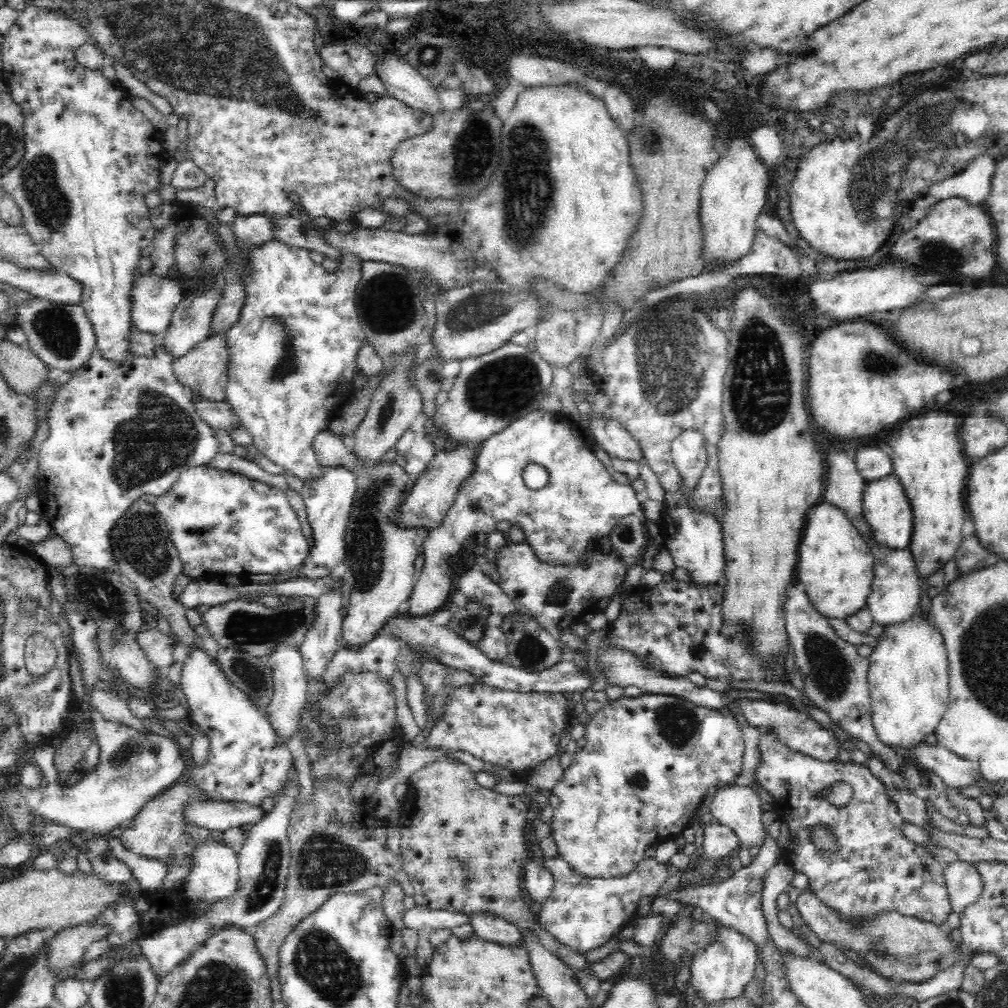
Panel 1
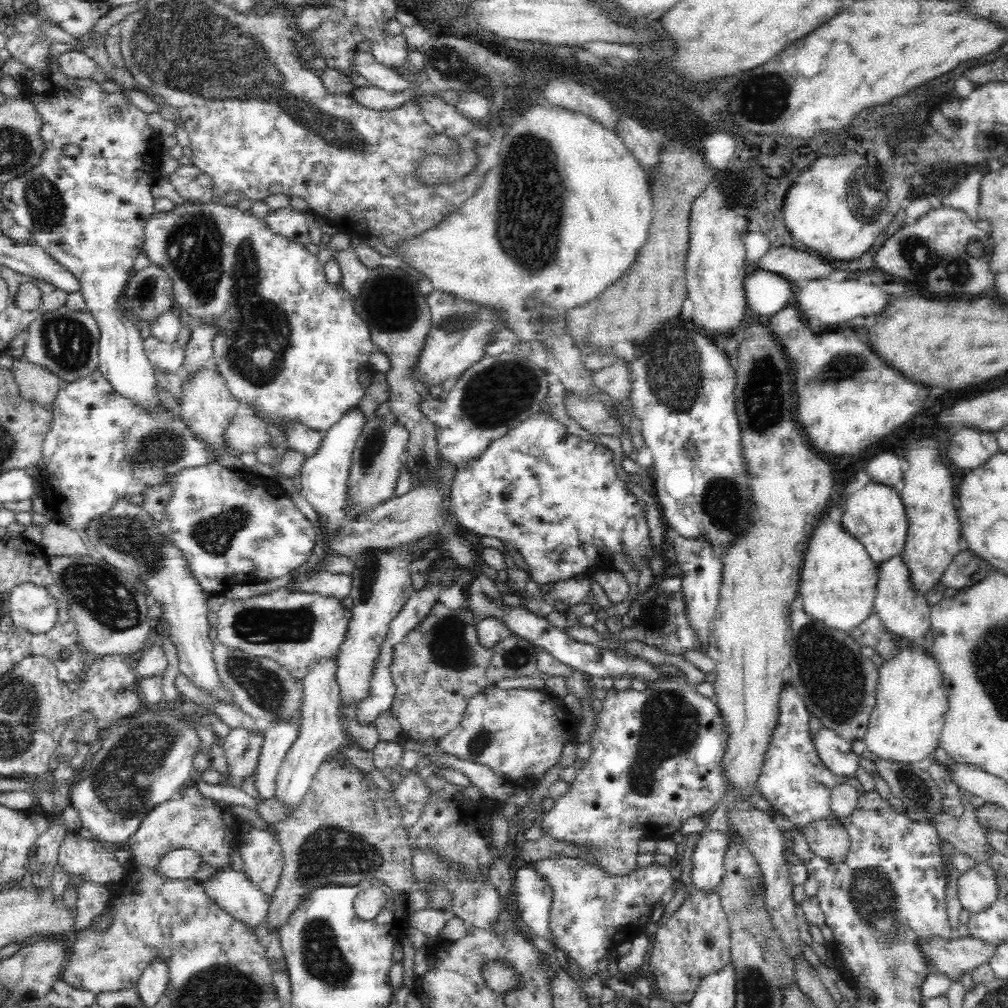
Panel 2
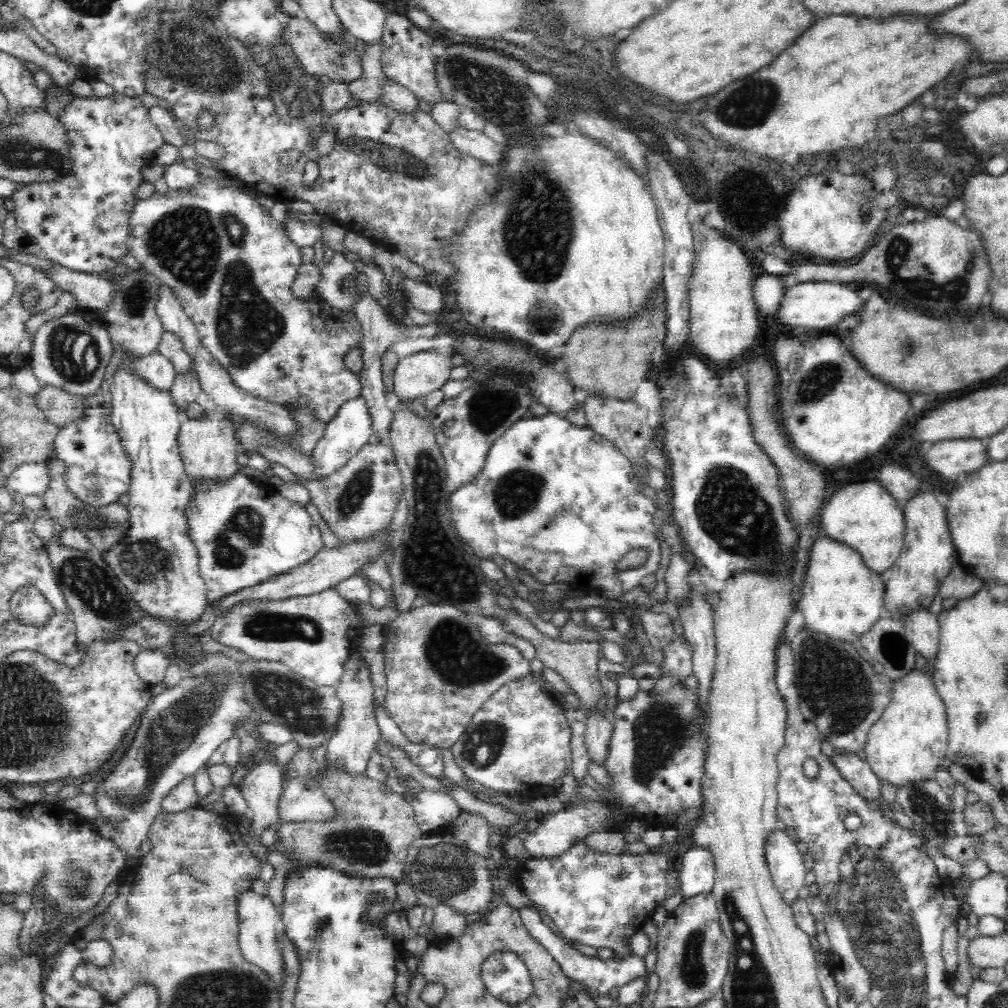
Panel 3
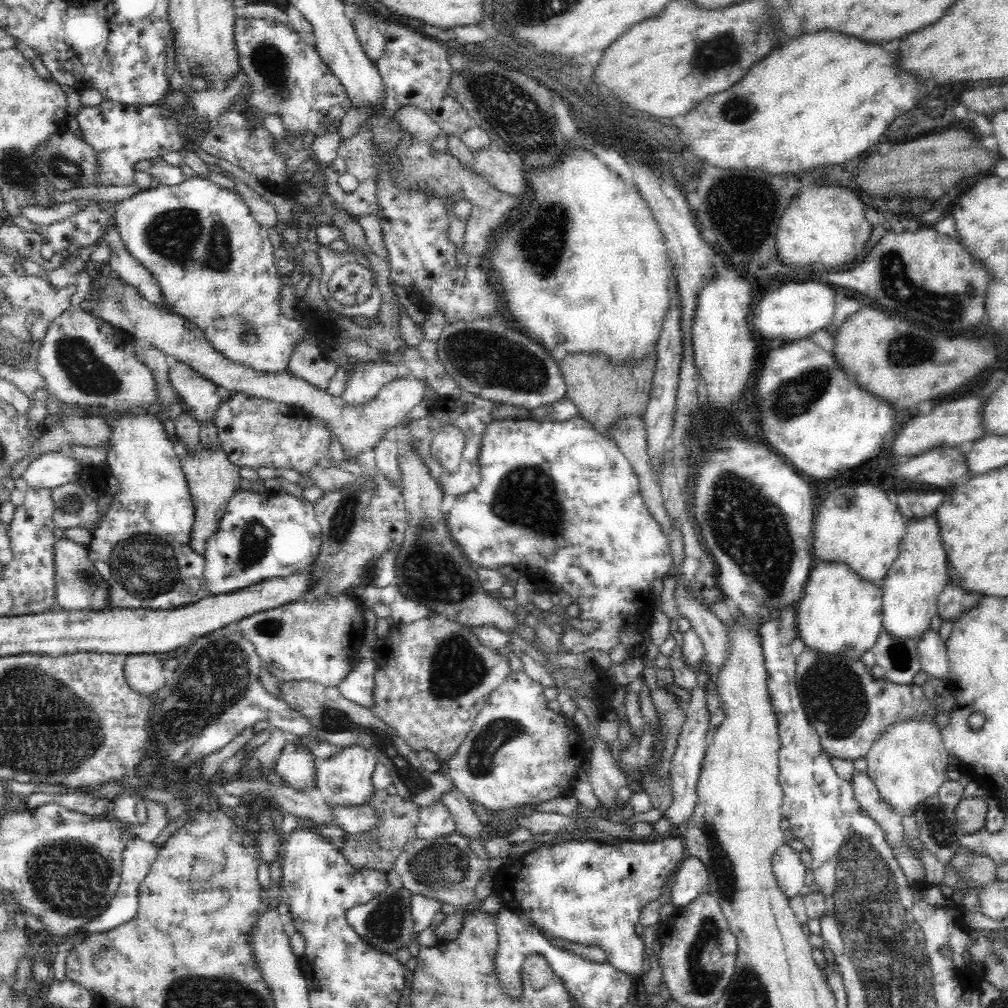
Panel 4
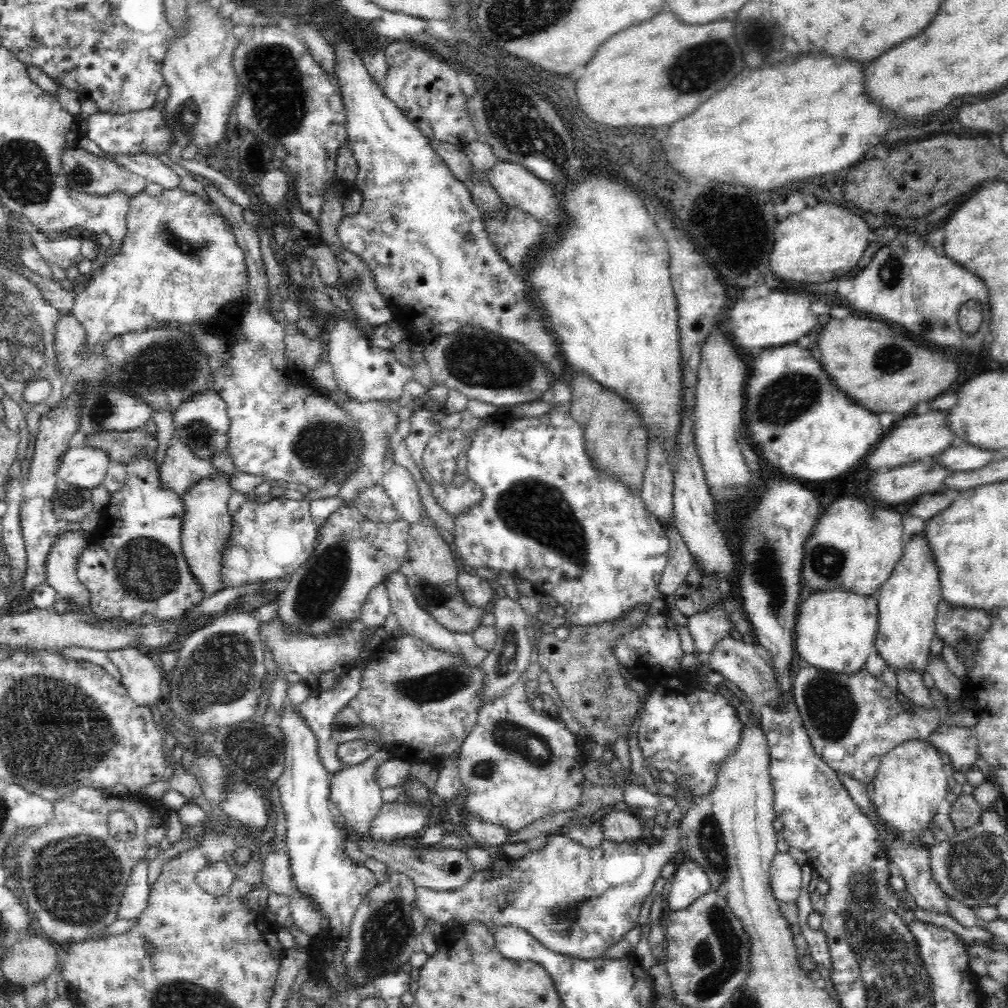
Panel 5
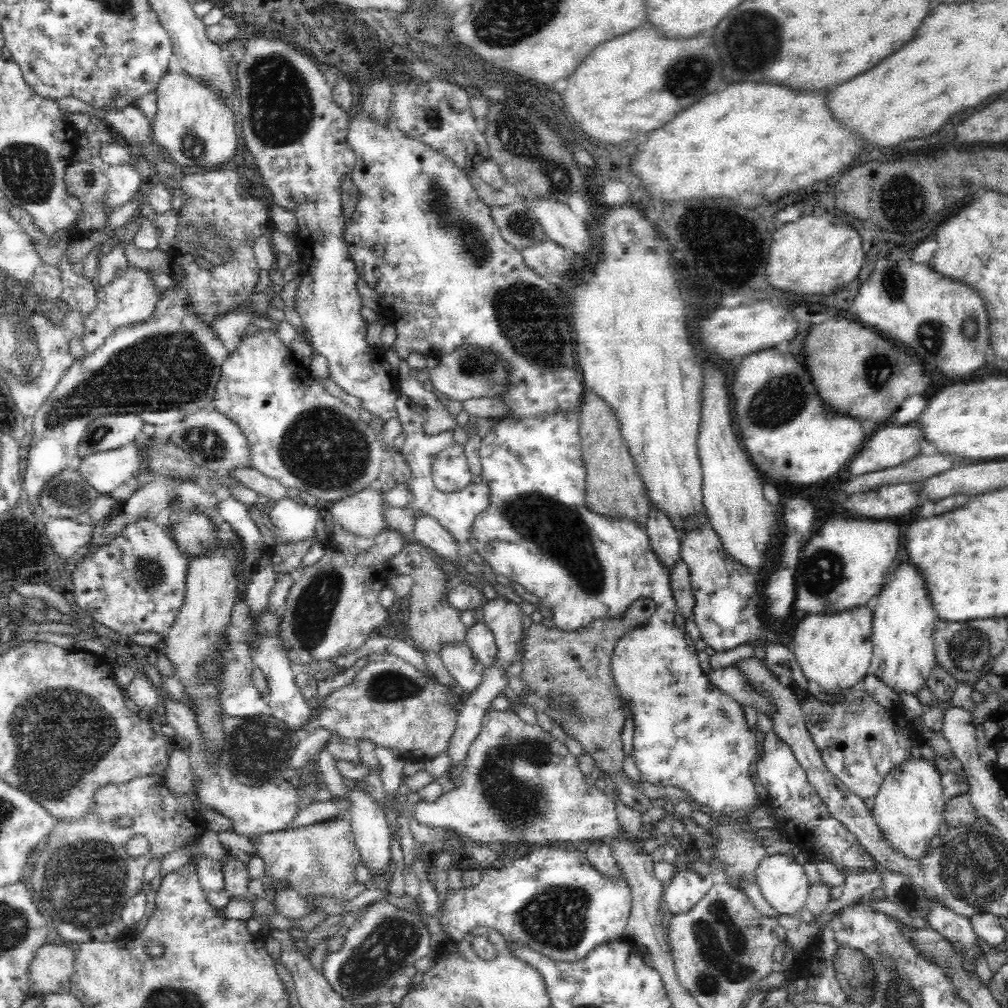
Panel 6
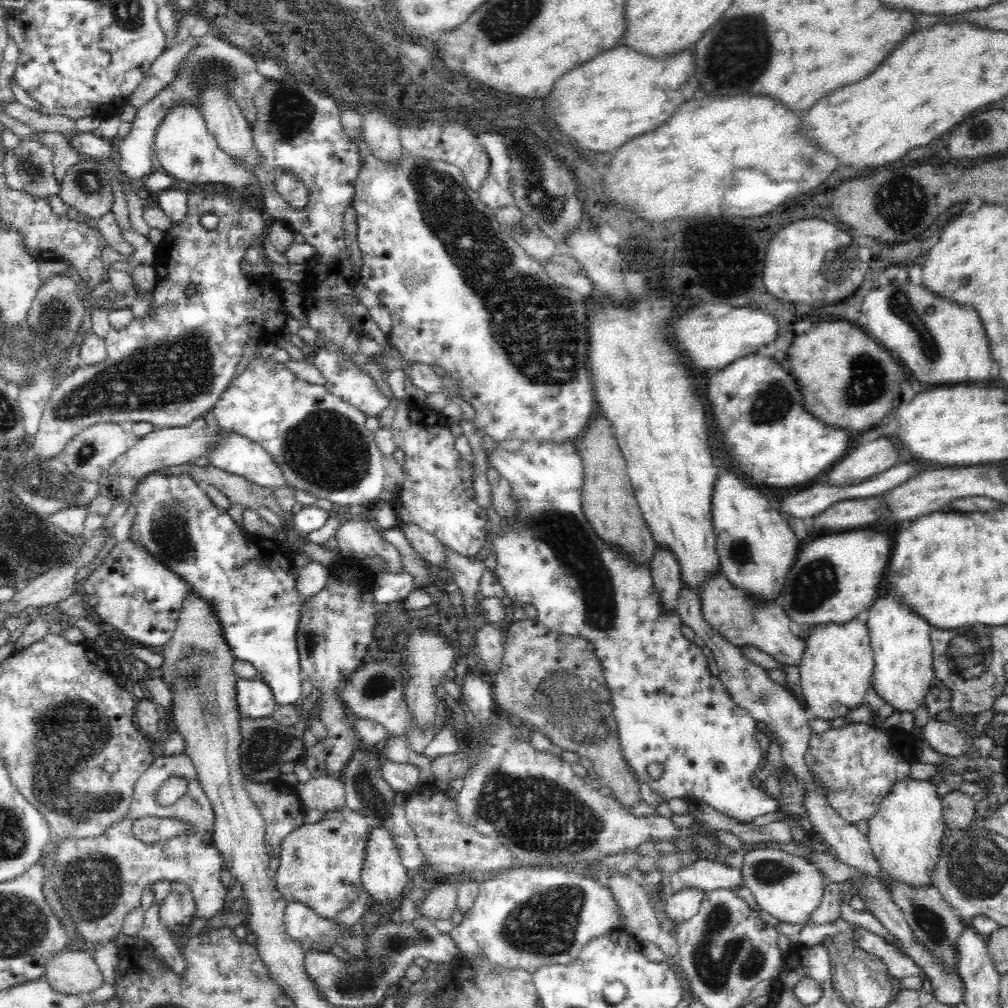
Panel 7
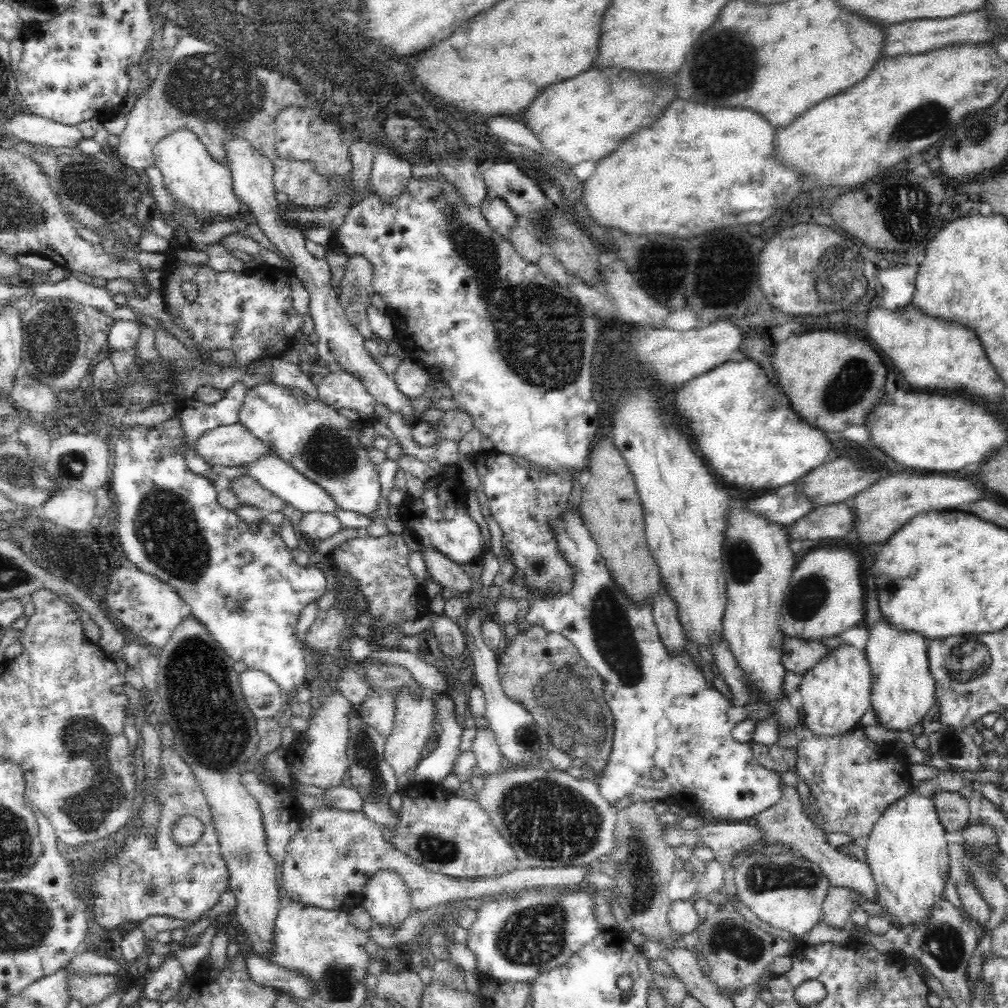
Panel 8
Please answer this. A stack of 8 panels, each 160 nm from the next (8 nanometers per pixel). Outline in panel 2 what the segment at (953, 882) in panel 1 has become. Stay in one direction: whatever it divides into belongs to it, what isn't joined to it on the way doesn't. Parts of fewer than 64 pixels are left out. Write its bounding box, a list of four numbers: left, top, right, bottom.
[958,863,997,913]

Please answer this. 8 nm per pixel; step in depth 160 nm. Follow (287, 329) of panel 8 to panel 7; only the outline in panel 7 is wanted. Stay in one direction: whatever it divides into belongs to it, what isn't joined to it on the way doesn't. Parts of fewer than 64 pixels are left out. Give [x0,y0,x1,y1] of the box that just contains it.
[34,190,289,458]

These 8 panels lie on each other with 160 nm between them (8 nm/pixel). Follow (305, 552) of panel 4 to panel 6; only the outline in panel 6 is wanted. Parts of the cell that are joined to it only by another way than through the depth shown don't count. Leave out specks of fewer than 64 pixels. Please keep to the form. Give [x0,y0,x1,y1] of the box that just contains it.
[268,497,323,542]

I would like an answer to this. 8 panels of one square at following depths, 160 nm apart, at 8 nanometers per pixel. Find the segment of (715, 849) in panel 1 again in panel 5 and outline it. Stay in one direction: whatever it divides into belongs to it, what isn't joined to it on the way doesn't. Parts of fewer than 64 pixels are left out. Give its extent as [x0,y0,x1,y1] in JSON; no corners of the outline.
[666,858,711,911]

